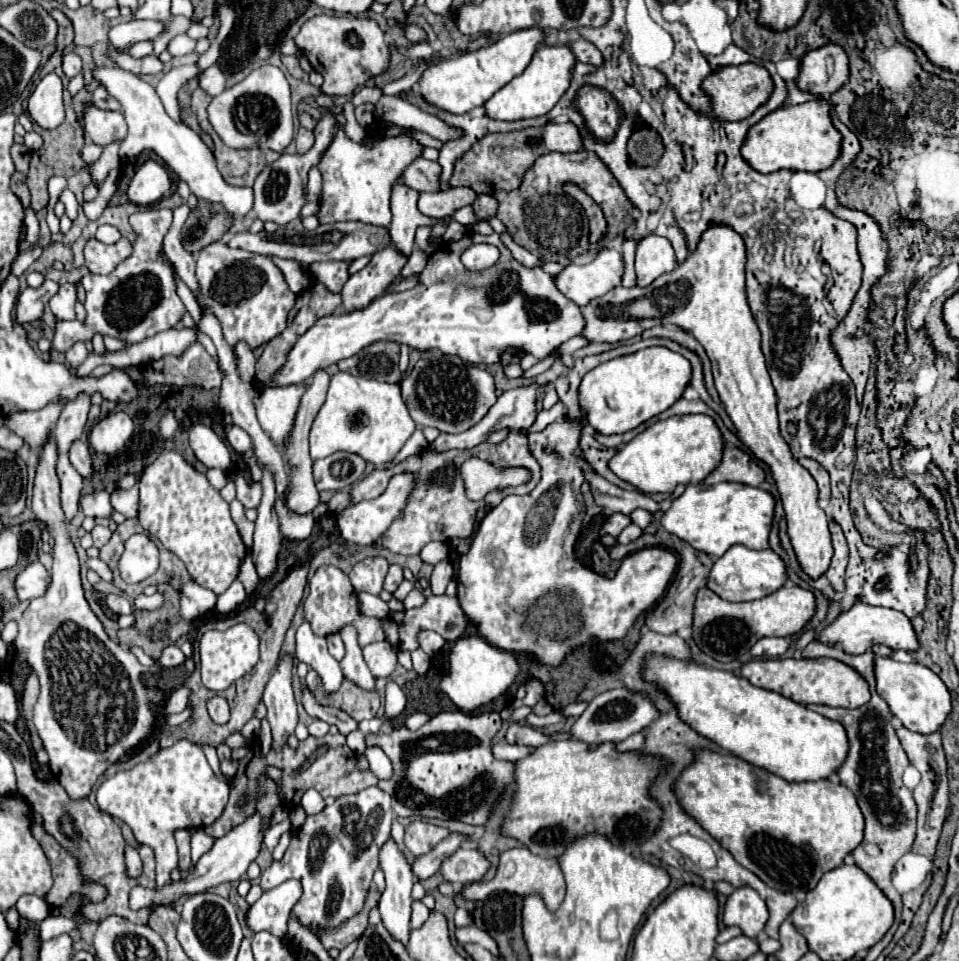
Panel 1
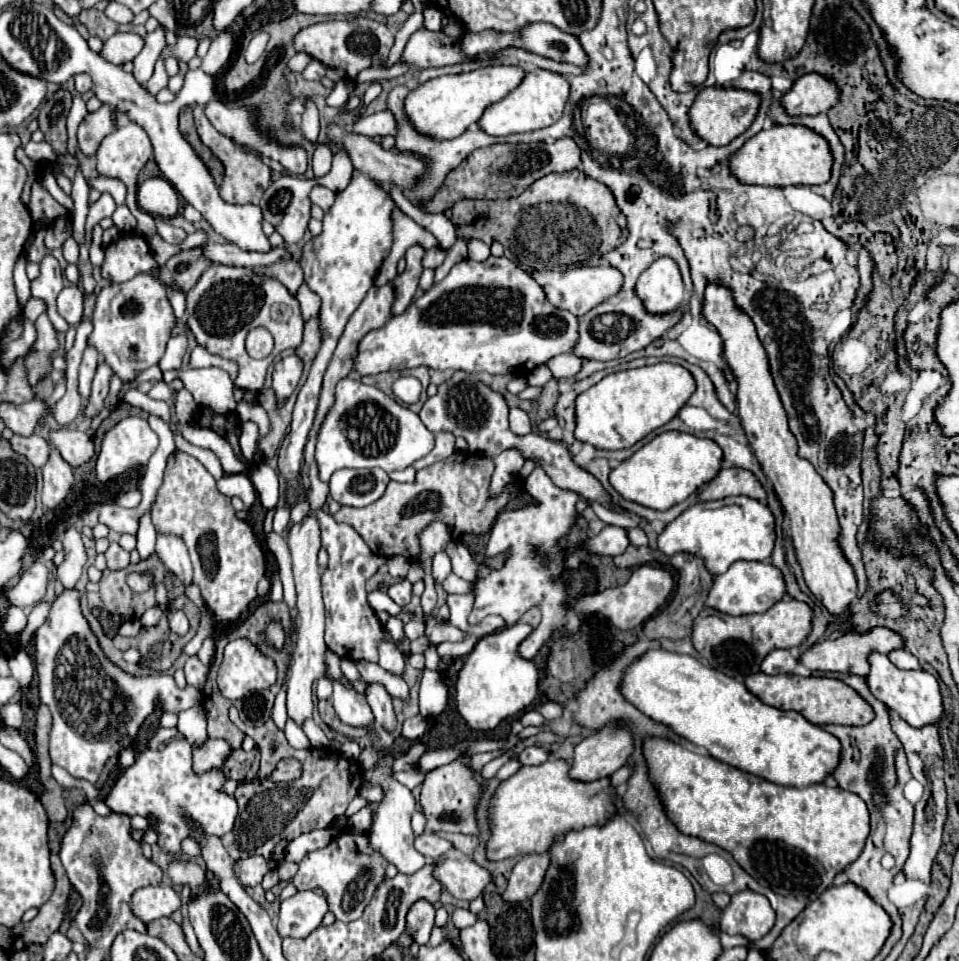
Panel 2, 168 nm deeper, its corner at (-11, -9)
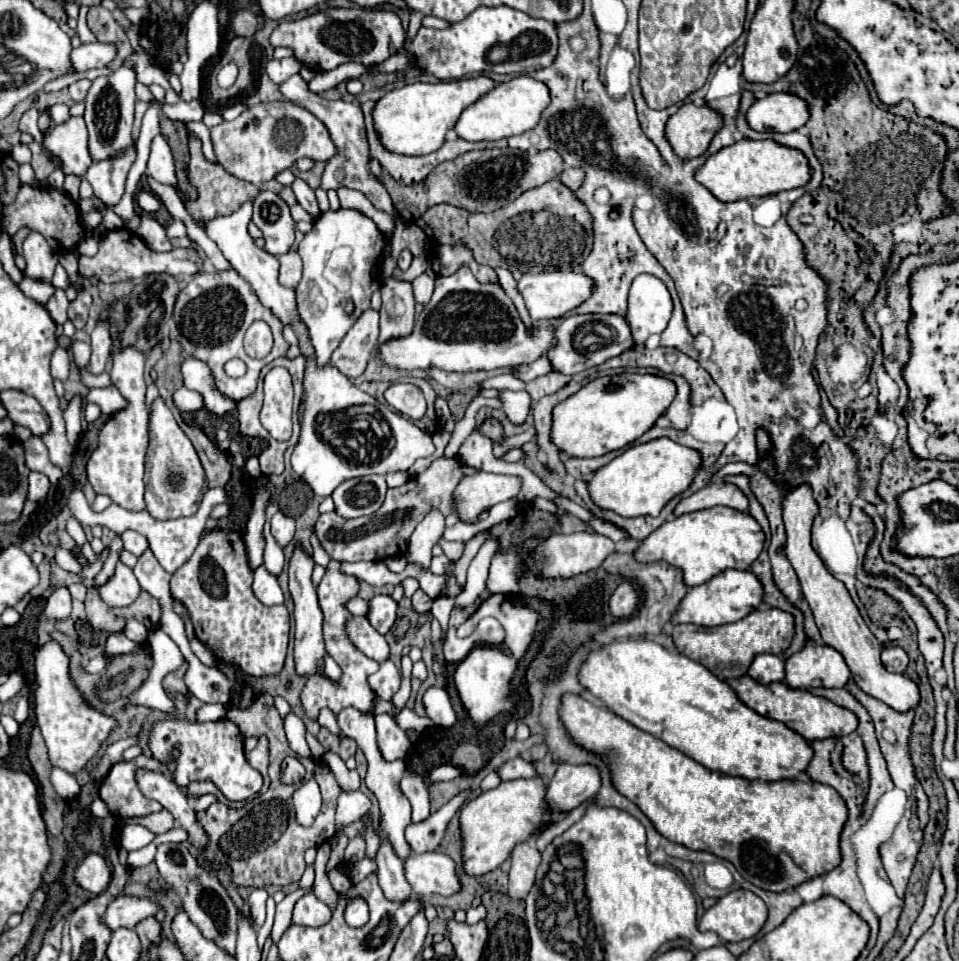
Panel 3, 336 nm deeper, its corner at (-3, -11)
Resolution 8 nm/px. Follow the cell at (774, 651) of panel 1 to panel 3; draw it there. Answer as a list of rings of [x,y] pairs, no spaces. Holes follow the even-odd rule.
[[[759,654],[753,660],[747,674],[761,684],[785,680],[785,662],[783,662],[783,658],[779,658],[775,654]]]

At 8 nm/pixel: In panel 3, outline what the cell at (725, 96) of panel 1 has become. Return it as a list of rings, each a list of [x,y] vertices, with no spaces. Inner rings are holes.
[[[687,102],[683,104],[667,122],[665,134],[683,160],[705,154],[713,136],[721,130],[723,116],[715,108],[703,104]]]

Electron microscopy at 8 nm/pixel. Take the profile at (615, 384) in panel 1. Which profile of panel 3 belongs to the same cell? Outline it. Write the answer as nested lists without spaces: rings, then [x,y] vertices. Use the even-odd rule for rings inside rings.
[[[615,374],[601,376],[583,386],[553,410],[551,440],[561,452],[577,458],[603,456],[621,450],[645,434],[655,420],[665,414],[675,398],[675,382],[657,374]]]

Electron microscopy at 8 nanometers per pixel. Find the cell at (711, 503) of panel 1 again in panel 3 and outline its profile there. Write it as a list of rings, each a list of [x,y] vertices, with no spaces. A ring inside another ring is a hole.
[[[713,506],[683,514],[659,526],[645,538],[641,548],[635,552],[639,562],[665,560],[683,570],[687,586],[699,586],[727,568],[747,570],[763,550],[765,534],[759,522],[749,512],[739,512],[727,506]]]

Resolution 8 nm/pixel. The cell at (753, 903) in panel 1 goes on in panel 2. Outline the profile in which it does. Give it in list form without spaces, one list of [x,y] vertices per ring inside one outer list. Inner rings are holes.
[[[743,890],[731,896],[731,902],[727,908],[723,908],[721,912],[721,920],[719,920],[719,928],[727,934],[739,934],[745,936],[749,940],[759,940],[763,938],[775,924],[775,912],[769,904],[769,900],[763,894],[757,894],[753,890]]]

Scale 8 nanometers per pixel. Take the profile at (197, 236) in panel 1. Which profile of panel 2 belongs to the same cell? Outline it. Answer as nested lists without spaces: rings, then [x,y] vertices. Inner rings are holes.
[[[201,248],[183,250],[177,256],[169,258],[163,268],[159,268],[159,280],[163,280],[167,288],[175,284],[177,290],[189,292],[207,266],[209,266],[209,260],[203,258]]]

